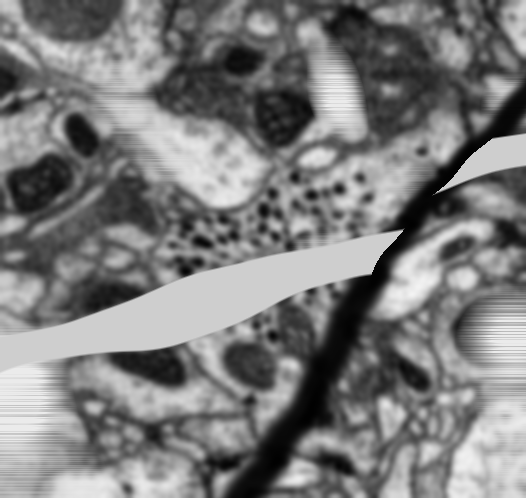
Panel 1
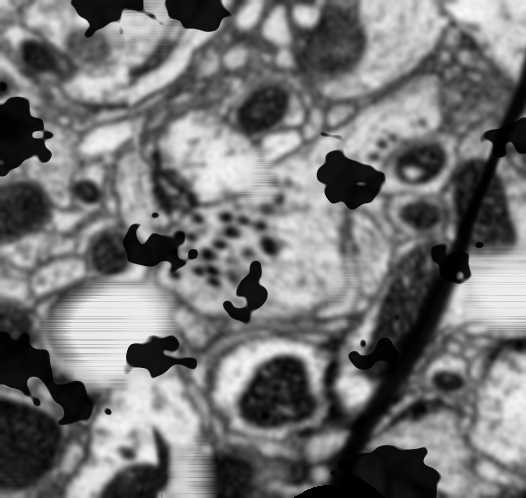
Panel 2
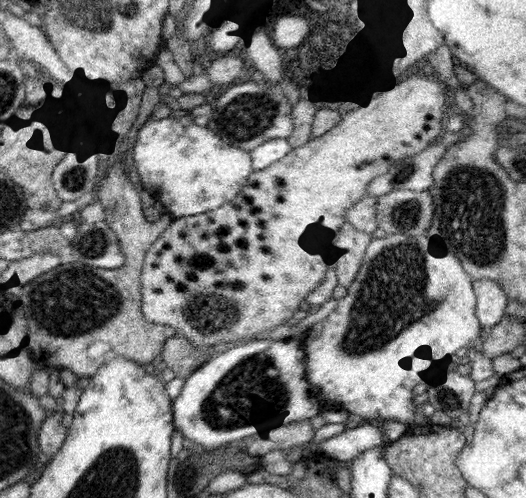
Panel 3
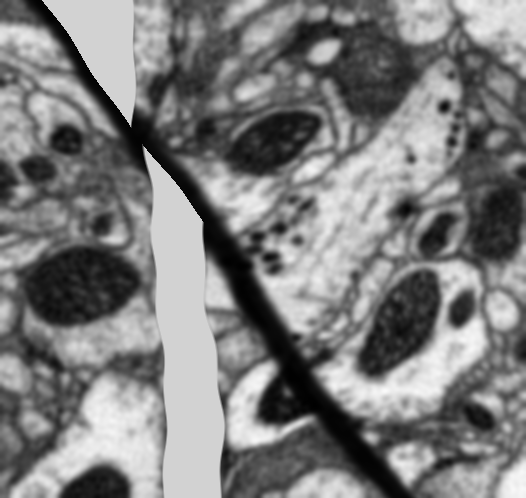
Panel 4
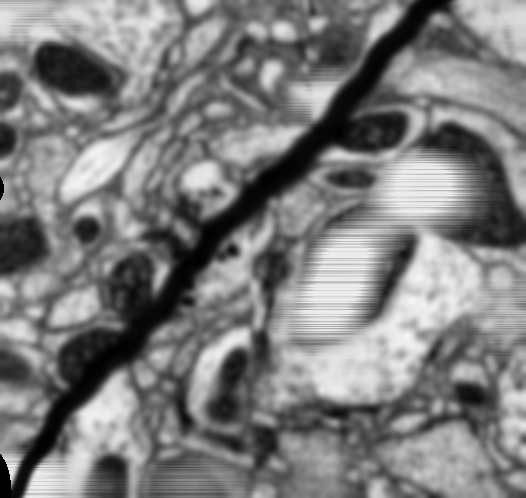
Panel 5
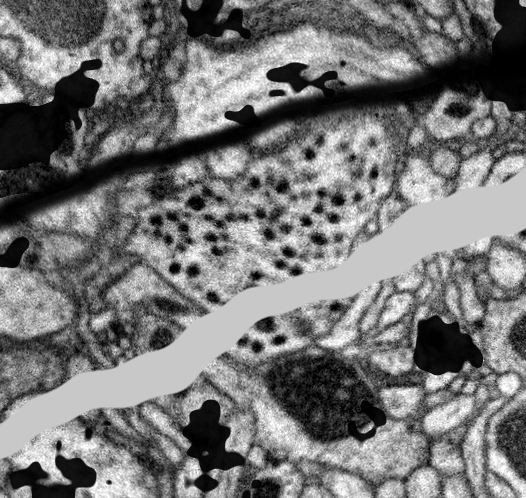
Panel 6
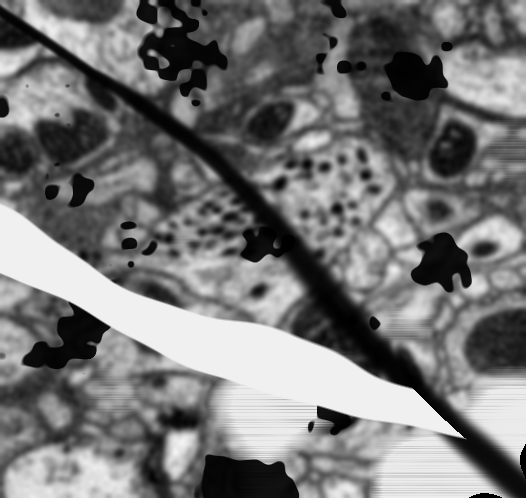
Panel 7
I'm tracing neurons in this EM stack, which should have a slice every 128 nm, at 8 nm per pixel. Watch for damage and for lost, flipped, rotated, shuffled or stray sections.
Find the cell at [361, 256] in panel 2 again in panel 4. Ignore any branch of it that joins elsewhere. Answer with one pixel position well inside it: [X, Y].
[370, 288]

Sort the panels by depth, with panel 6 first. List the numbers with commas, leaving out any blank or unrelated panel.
6, 7, 1, 4, 3, 2, 5

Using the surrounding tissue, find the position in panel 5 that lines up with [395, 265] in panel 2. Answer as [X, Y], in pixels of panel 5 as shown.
[330, 217]

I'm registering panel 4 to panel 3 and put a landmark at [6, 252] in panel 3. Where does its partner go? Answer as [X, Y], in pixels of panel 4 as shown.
[3, 227]

